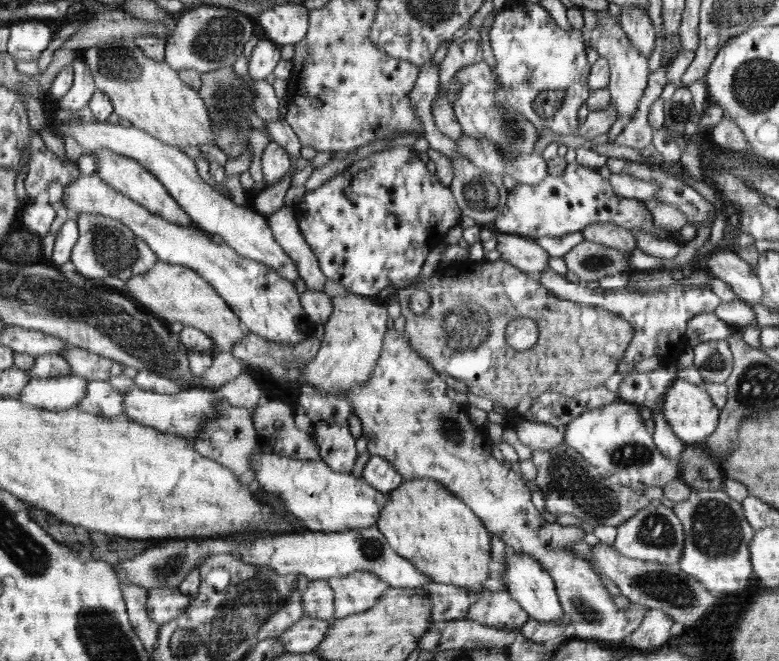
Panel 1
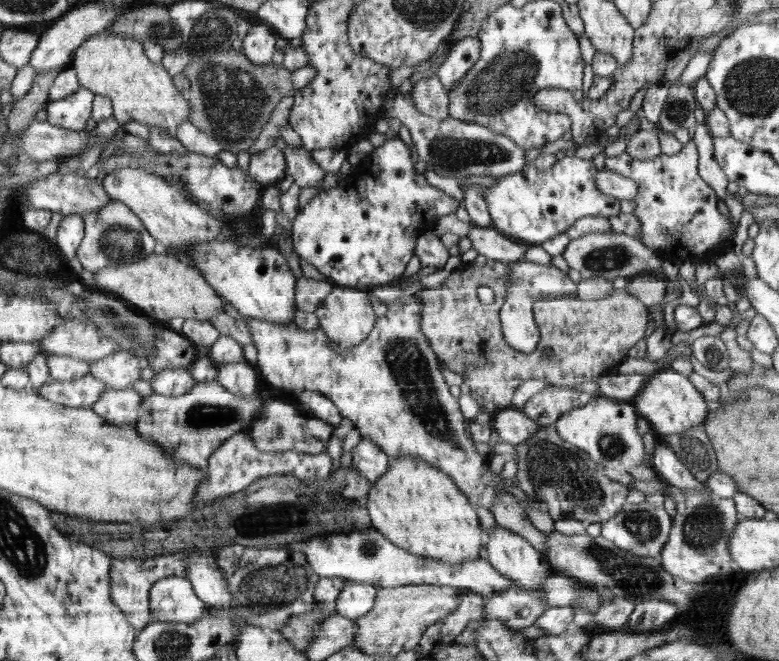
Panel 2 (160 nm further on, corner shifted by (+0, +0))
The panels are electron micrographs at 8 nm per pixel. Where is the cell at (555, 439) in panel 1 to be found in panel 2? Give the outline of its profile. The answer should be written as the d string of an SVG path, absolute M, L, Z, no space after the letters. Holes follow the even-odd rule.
M513 406L494 413L491 426L503 442L514 446L524 444L530 436L540 432L538 428L541 427Z

